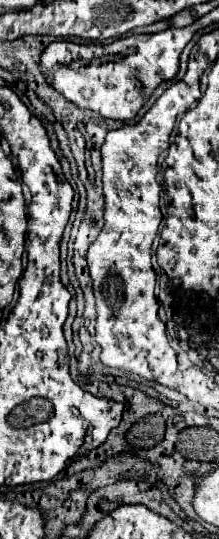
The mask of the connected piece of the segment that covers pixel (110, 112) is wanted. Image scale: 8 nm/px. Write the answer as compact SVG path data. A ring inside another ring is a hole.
M197 22L187 28L167 28L157 34L139 34L139 36L127 36L117 38L111 44L77 44L69 40L51 42L45 52L41 54L41 70L51 72L53 86L57 92L61 92L67 100L75 102L79 108L89 108L103 118L115 118L115 120L131 120L141 104L145 102L145 96L151 96L151 92L161 84L171 80L179 70L179 56L187 42L197 32Z

